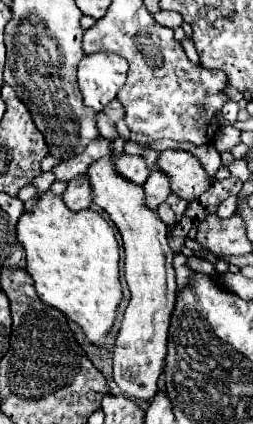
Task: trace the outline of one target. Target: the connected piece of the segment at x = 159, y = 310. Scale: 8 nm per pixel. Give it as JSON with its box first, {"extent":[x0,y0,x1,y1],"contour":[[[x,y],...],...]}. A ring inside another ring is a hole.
{"extent":[87,155,177,401],"contour":[[[111,155],[93,163],[87,177],[93,189],[93,203],[99,205],[121,231],[125,247],[125,279],[131,291],[131,301],[123,315],[121,333],[113,351],[113,379],[125,395],[133,395],[139,401],[151,401],[157,395],[157,379],[165,367],[169,317],[177,297],[173,251],[167,241],[169,231],[157,211],[145,207],[143,187],[117,175]]]}

